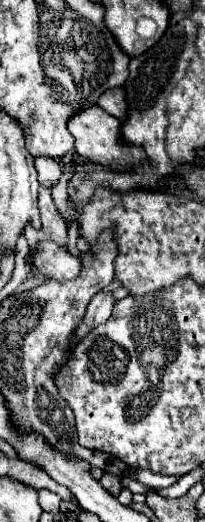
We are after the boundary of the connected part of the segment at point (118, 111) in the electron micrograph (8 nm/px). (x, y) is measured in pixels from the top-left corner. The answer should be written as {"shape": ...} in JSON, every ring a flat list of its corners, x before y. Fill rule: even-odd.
{"shape":[[116,87,110,89,106,93,102,93,102,97,98,99,98,107,102,107,106,113,110,113,116,119,126,117,126,99,124,99,124,89]]}

